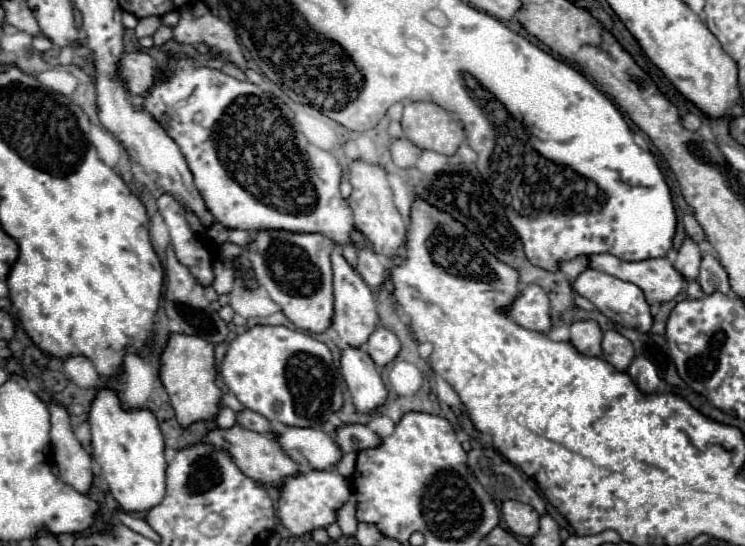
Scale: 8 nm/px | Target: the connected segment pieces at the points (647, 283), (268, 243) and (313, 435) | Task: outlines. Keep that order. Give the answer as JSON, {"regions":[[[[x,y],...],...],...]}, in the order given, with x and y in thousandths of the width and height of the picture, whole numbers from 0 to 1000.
{"regions":[[[[805,463],[805,467],[792,467],[789,478],[795,493],[803,493],[808,500],[824,504],[835,515],[843,515],[859,526],[872,559],[894,555],[905,548],[921,518],[921,511],[915,511],[915,504],[905,496],[905,489],[894,471],[843,482],[824,467]]],[[[346,423],[341,445],[333,449],[333,471],[341,485],[341,511],[346,522],[376,559],[379,573],[400,599],[416,610],[435,610],[448,577],[448,544],[446,544],[446,485],[443,456],[435,430],[400,430],[387,423]]],[[[387,782],[379,797],[370,800],[370,808],[397,848],[405,852],[405,859],[413,863],[448,859],[459,841],[459,822],[451,815],[451,808],[435,789],[419,782]]]]}

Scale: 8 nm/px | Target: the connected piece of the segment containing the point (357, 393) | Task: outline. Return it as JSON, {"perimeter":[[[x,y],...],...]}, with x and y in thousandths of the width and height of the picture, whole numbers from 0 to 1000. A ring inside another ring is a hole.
{"perimeter":[[[462,639],[456,672],[472,734],[483,756],[502,756],[510,742],[515,742],[521,712],[513,698],[510,676],[489,639]]]}

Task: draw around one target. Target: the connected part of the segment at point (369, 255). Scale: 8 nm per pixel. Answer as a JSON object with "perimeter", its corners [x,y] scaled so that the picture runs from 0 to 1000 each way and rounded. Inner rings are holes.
{"perimeter":[[[472,423],[472,445],[478,449],[481,460],[481,500],[499,529],[499,537],[507,537],[513,518],[521,511],[521,493],[525,500],[530,485],[541,484],[541,476],[538,473],[523,476],[513,467],[502,467],[497,452],[481,452],[481,445],[486,445],[486,430],[481,430],[481,423]]]}

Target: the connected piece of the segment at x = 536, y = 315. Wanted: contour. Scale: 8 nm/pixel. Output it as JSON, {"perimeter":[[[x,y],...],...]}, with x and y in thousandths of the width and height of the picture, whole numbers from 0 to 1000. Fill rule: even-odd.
{"perimeter":[[[706,522],[698,540],[685,555],[685,562],[677,566],[677,573],[690,592],[725,610],[736,610],[741,595],[738,551],[725,522]]]}

